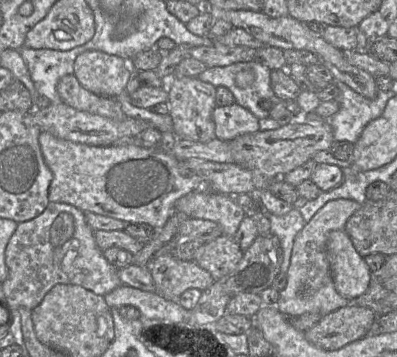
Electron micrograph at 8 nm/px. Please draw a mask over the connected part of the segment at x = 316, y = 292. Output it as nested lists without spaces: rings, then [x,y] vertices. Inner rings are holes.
[[[336,199],[327,202],[295,236],[287,285],[280,291],[278,310],[287,317],[297,317],[306,313],[322,316],[350,304],[341,296],[334,285],[327,254],[329,233],[345,230],[348,219],[361,208],[361,204],[351,199]]]

